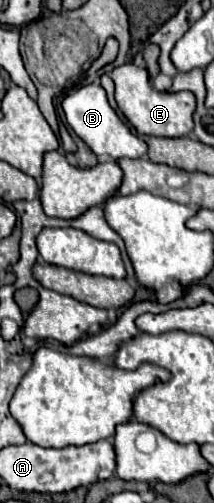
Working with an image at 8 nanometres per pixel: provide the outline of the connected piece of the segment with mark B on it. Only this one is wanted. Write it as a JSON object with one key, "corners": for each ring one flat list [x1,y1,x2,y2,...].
{"corners":[[81,85,69,89,61,107,65,111,71,129,93,149,95,155,107,155,111,159,119,159,119,157,139,159,147,153,145,141,141,141,135,133,131,133,131,129,117,117,113,107,107,103,105,89,101,85]]}

